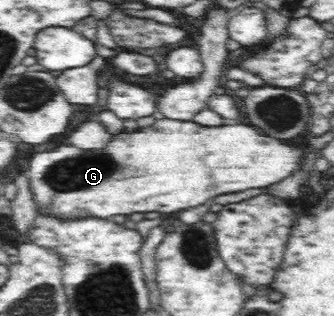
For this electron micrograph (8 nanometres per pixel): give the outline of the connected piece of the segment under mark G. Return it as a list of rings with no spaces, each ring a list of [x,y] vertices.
[[[157,119],[154,124],[132,132],[113,135],[111,142],[97,150],[83,150],[77,145],[65,144],[55,150],[37,152],[29,162],[29,181],[33,201],[41,214],[59,219],[112,216],[135,213],[160,212],[163,216],[179,214],[205,204],[209,198],[229,192],[243,192],[249,188],[265,188],[291,176],[305,156],[305,148],[285,144],[277,138],[257,134],[253,126],[225,124],[225,126],[201,126],[193,120]]]

